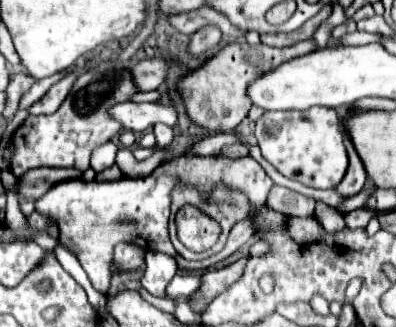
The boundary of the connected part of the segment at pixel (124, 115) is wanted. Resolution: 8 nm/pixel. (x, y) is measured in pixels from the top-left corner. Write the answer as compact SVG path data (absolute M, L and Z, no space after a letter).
M120 102L108 110L112 118L116 118L124 130L144 132L148 126L156 122L164 122L168 126L176 124L176 110L172 106L162 104L136 104L136 102Z

